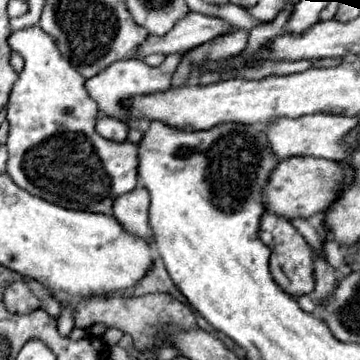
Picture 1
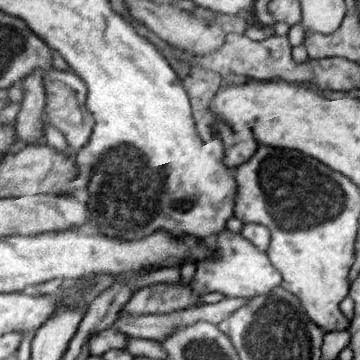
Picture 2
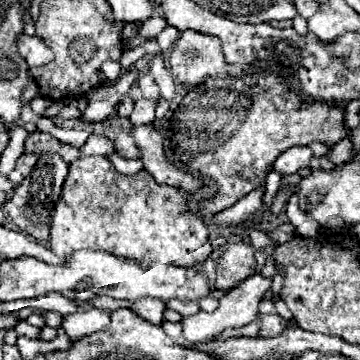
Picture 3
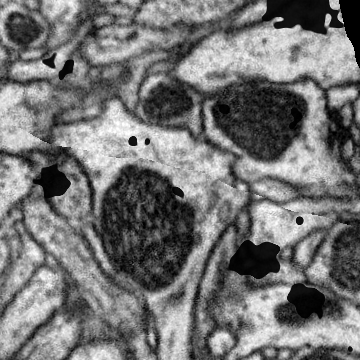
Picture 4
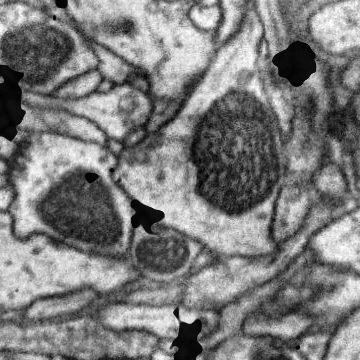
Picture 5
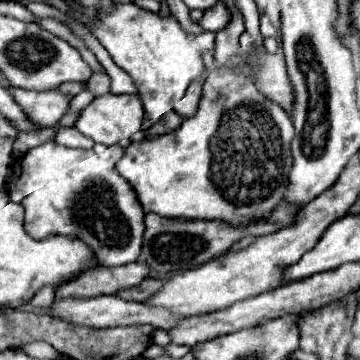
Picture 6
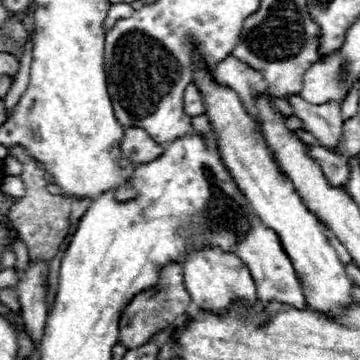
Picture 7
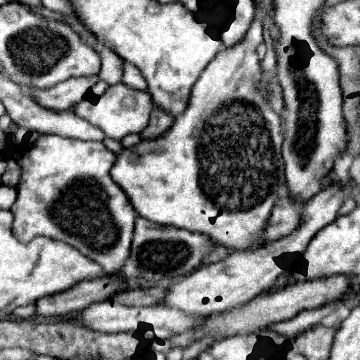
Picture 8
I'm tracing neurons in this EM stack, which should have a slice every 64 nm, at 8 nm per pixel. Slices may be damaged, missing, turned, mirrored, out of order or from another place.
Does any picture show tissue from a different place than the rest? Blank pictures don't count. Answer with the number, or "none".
3

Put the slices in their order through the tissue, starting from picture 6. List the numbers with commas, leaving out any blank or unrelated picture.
6, 8, 5, 4, 2, 1, 7

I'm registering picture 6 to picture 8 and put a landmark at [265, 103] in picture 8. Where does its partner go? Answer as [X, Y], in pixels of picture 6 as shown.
[275, 96]

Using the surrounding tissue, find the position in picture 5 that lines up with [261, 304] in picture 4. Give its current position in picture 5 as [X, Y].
[149, 43]

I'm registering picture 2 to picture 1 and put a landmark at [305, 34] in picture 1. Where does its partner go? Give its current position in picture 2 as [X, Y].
[57, 318]

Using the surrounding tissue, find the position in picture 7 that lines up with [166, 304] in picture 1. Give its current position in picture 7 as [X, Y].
[62, 219]

